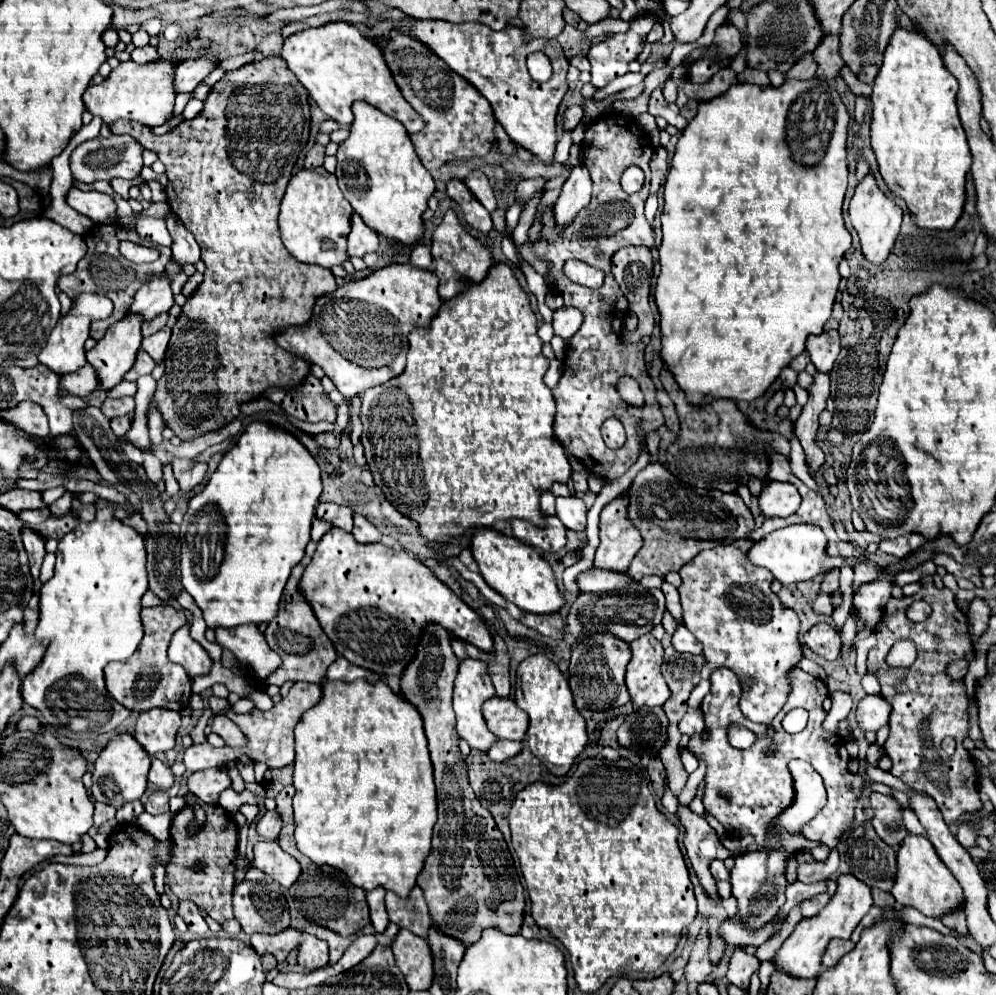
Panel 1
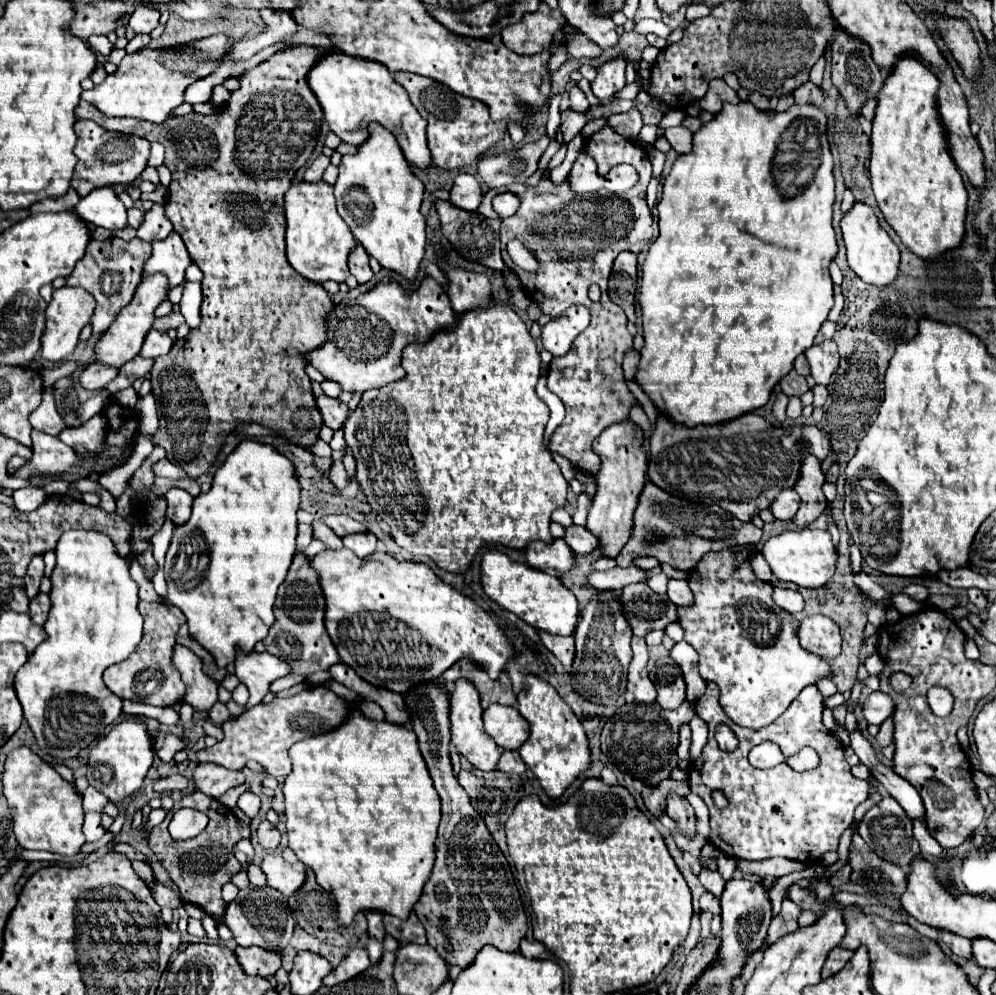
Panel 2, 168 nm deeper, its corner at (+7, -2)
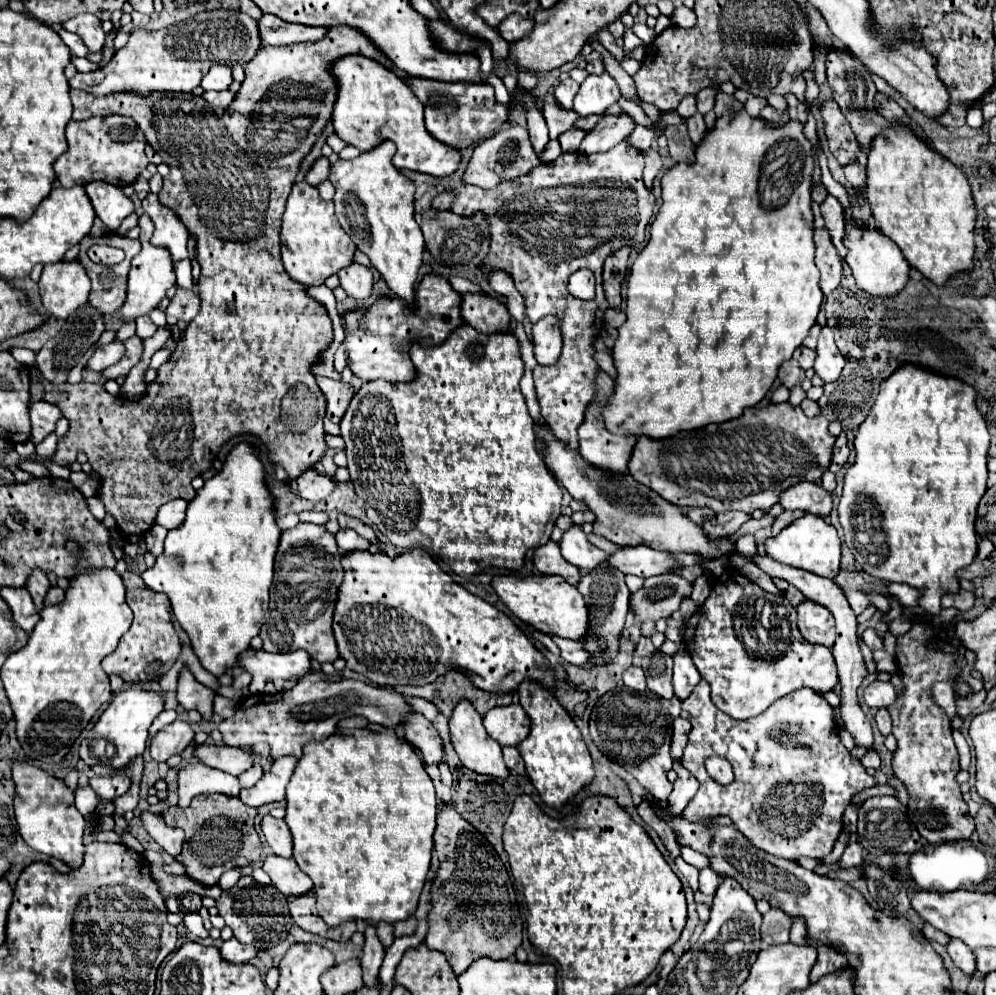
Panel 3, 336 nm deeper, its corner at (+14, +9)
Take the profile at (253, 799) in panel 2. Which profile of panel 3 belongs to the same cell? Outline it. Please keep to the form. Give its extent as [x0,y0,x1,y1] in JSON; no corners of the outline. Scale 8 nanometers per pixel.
[240,756,296,806]

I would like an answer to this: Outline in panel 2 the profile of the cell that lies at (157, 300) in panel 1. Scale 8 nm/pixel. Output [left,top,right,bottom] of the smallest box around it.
[143,231,193,289]

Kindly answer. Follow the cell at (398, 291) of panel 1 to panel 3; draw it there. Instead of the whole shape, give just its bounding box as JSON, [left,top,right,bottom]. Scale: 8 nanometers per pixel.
[344,274,464,382]

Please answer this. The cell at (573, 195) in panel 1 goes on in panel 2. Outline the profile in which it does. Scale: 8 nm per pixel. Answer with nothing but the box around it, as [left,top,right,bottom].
[567,153,603,193]

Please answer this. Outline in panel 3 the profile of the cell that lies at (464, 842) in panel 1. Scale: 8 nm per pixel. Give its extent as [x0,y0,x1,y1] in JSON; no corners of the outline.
[426,806,522,976]

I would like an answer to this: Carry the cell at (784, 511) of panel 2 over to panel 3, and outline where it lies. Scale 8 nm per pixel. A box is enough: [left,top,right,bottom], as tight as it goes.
[780,482,832,518]

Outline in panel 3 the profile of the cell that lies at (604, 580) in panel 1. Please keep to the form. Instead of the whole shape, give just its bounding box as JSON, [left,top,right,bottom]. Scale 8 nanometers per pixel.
[610,546,680,578]

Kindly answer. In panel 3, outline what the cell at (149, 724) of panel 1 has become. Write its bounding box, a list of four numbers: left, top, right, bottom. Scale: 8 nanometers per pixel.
[150,720,194,762]

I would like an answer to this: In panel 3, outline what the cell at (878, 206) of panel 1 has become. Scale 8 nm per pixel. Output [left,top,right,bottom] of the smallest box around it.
[844,222,910,298]

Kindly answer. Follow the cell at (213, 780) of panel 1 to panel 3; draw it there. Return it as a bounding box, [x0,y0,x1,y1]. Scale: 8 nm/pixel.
[194,744,254,776]

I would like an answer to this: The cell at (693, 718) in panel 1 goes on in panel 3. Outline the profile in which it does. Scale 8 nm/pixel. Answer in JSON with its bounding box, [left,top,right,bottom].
[672,718,690,760]

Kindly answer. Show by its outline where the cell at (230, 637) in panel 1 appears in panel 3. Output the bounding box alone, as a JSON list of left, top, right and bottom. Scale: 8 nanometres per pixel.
[238,650,310,694]

